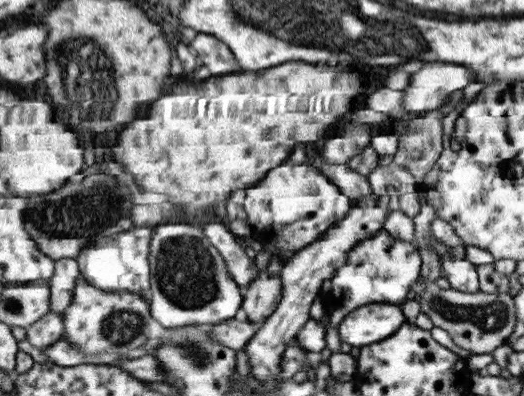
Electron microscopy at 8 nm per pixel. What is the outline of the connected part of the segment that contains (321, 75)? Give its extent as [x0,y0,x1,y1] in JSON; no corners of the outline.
[112,61,364,217]

